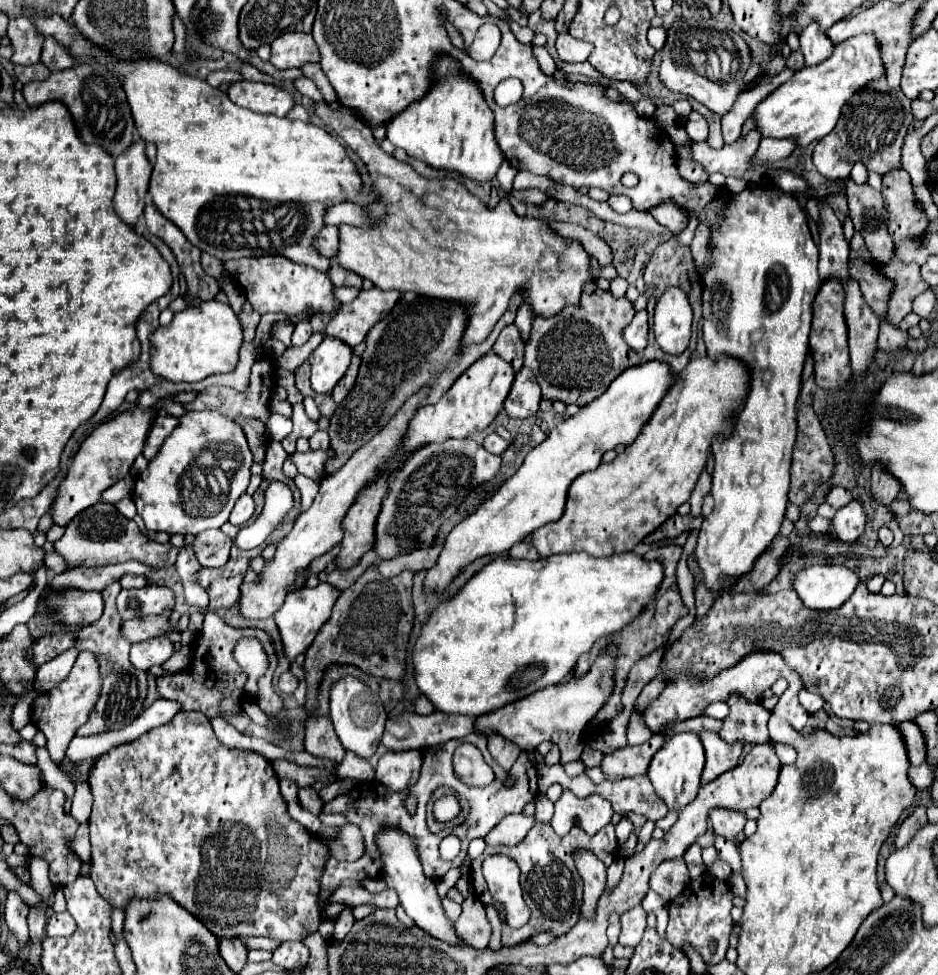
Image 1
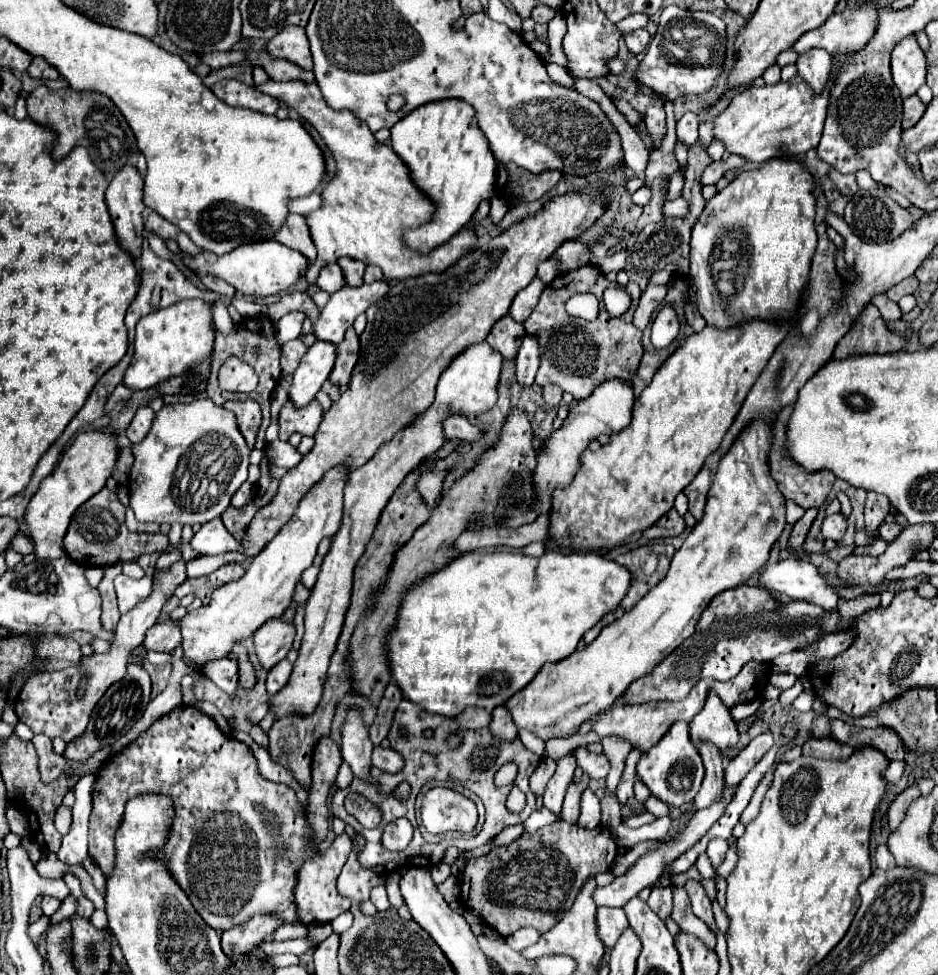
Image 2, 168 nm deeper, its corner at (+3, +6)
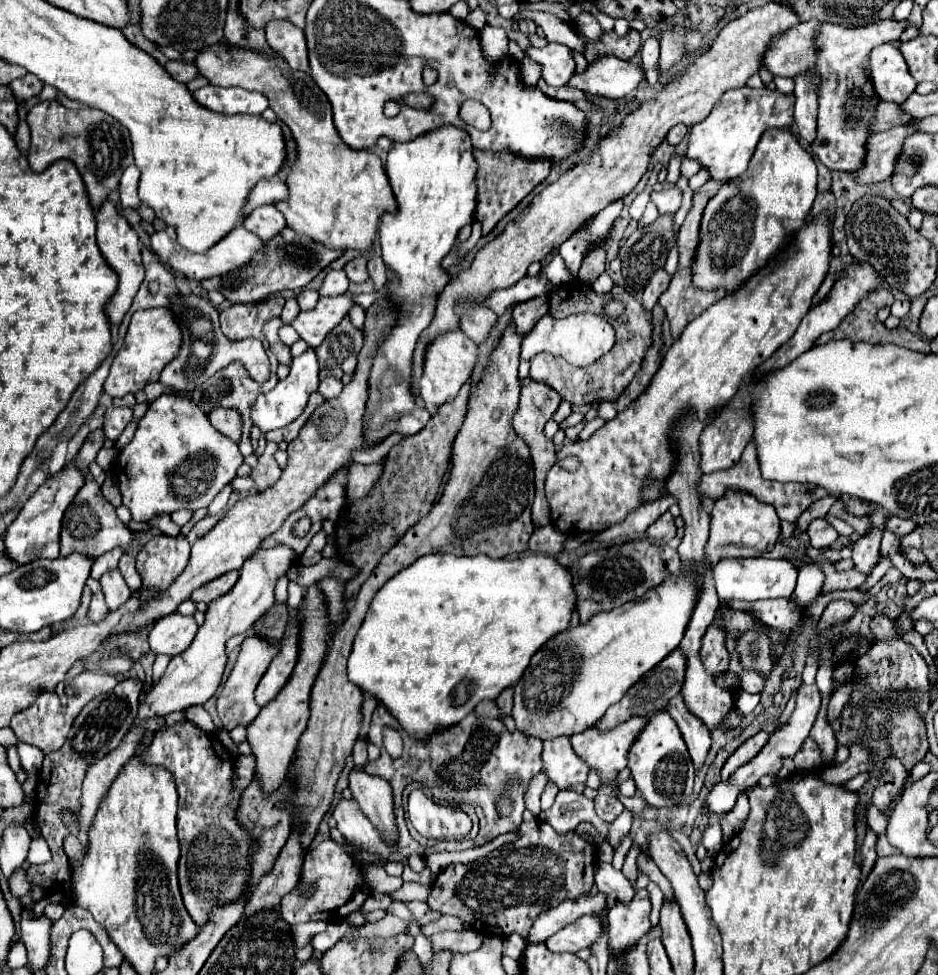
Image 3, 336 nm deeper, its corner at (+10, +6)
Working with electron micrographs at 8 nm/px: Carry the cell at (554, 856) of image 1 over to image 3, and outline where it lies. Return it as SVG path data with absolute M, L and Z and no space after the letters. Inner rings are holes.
M532 819L520 825L516 841L502 845L484 859L442 869L432 883L428 907L460 917L482 935L508 937L512 931L526 935L542 907L554 907L590 891L596 861L596 849L576 833L558 835L542 819Z

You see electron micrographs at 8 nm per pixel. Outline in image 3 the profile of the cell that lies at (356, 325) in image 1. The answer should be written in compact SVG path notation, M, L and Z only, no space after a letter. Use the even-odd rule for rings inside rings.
M348 293L336 297L320 297L314 309L300 311L292 321L292 327L310 347L318 347L326 335L342 321L348 309L354 305Z

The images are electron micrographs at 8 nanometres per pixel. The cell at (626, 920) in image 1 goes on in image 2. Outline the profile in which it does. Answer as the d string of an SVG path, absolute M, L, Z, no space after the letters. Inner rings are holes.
M599 907L597 909L597 923L599 923L599 935L605 943L605 947L613 947L621 933L629 929L629 919L625 915L623 907L611 909L611 907Z

